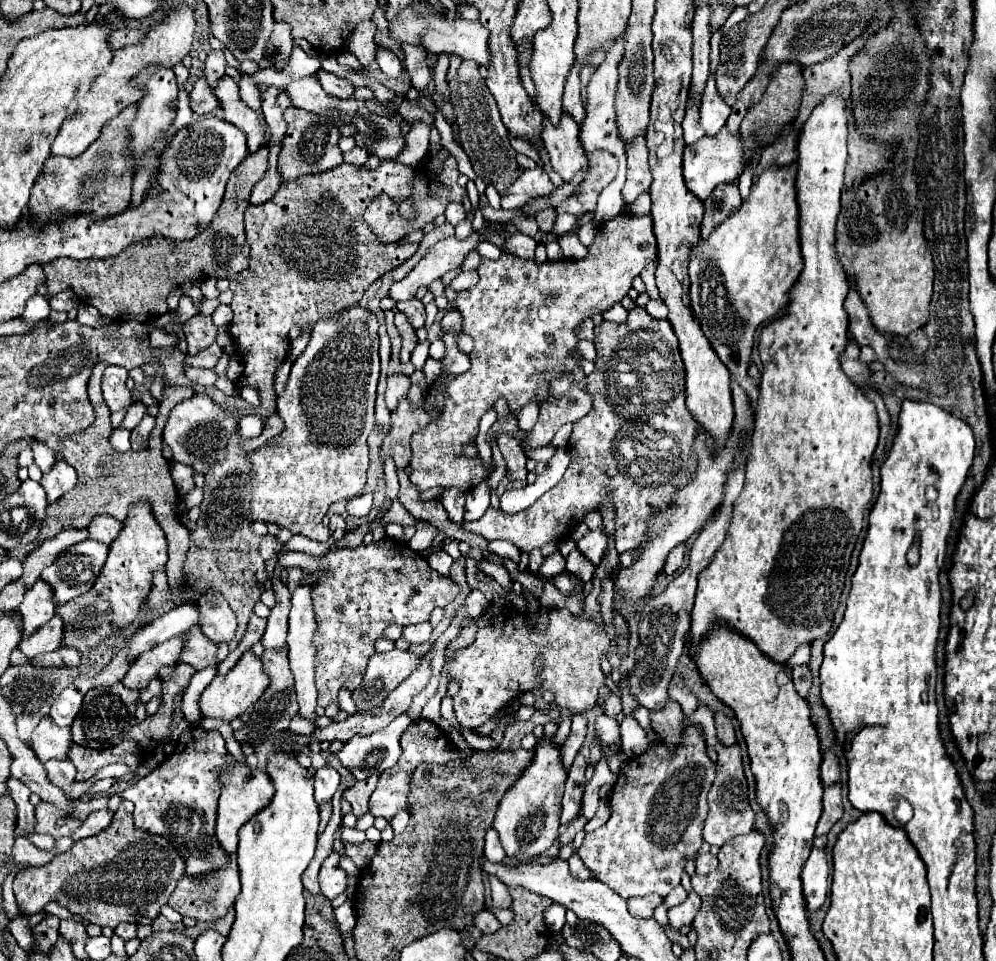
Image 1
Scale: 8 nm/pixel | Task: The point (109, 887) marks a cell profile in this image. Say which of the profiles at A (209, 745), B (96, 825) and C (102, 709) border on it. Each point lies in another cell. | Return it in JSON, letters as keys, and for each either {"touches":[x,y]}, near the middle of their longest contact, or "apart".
{"A":{"touches":[157,833]},"B":{"touches":[96,833]},"C":"apart"}

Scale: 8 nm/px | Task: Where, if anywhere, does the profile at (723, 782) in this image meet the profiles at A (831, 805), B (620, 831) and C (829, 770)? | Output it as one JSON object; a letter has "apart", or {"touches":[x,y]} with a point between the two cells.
{"A":"apart","B":{"touches":[706,800]},"C":"apart"}

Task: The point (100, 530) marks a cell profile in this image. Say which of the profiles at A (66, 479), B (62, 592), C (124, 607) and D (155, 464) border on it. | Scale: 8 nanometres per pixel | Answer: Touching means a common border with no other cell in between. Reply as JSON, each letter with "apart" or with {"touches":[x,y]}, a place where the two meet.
{"A":"apart","B":{"touches":[98,540]},"C":{"touches":[118,533]},"D":{"touches":[104,514]}}

